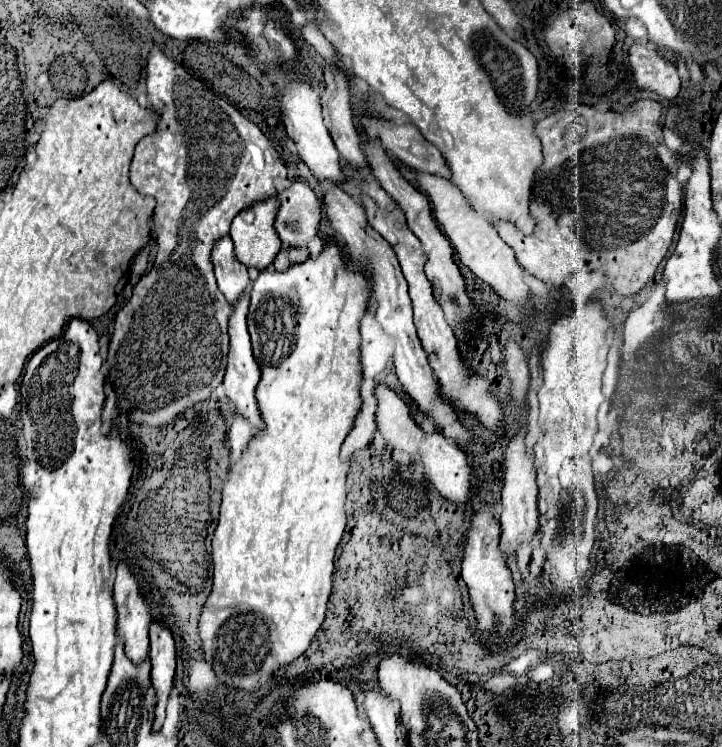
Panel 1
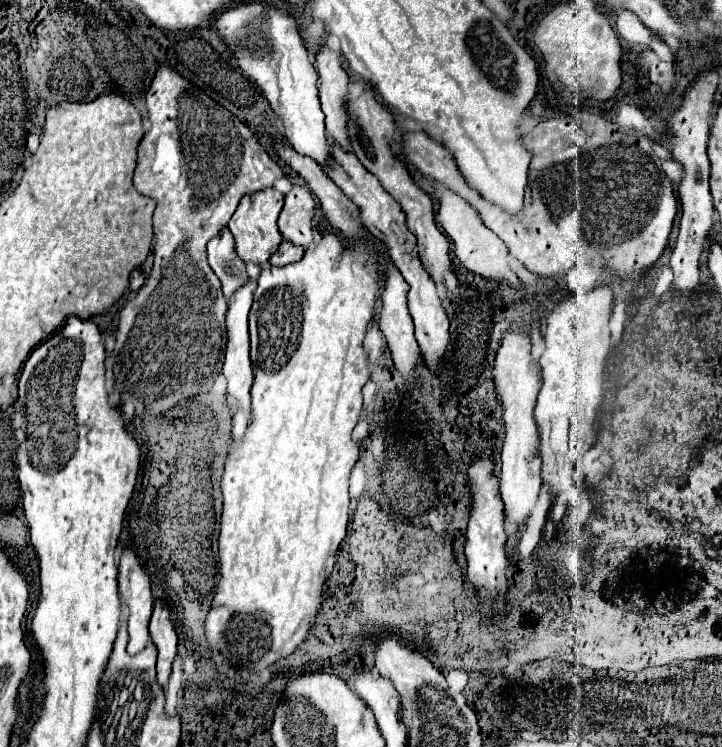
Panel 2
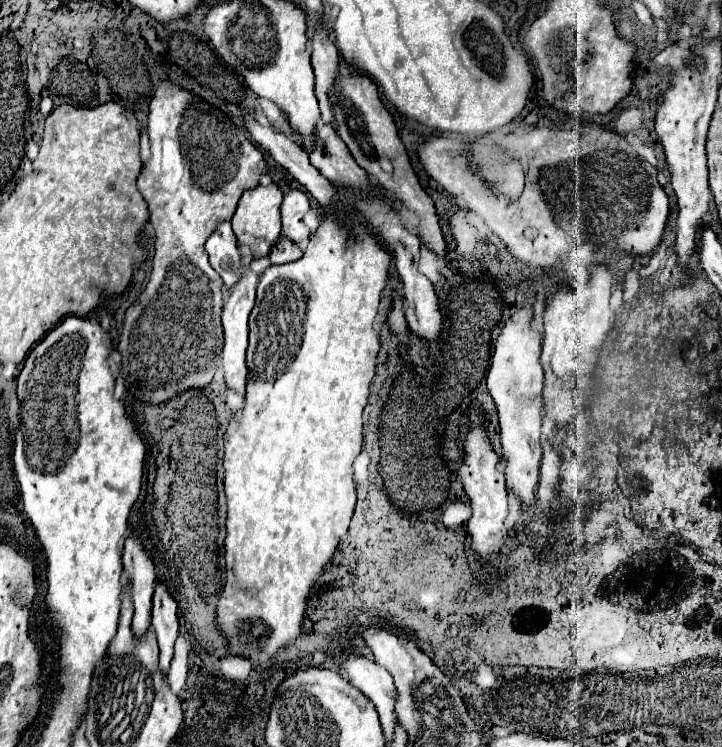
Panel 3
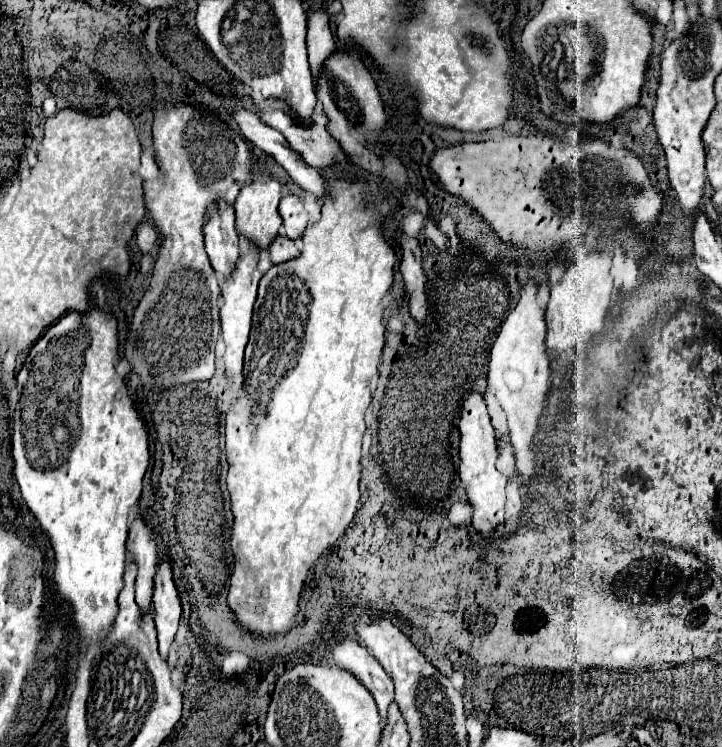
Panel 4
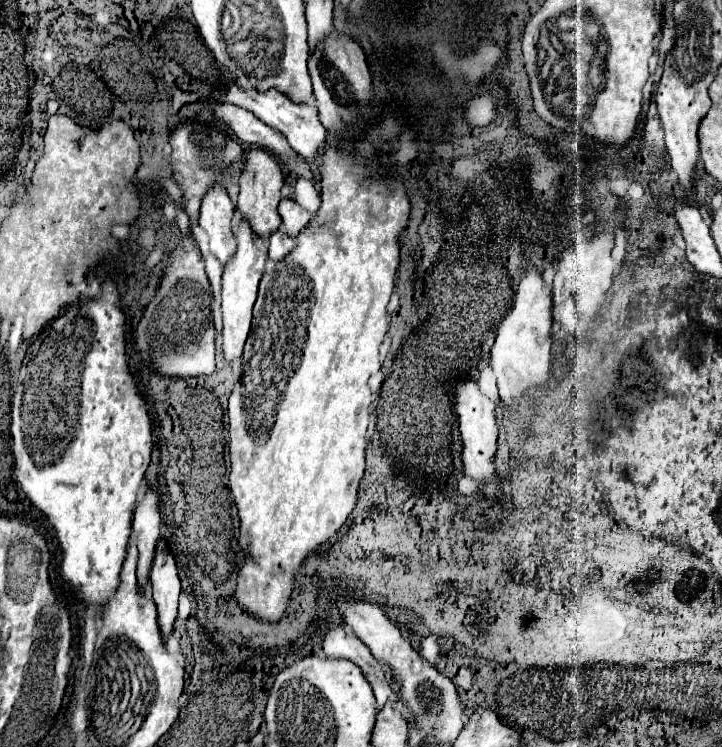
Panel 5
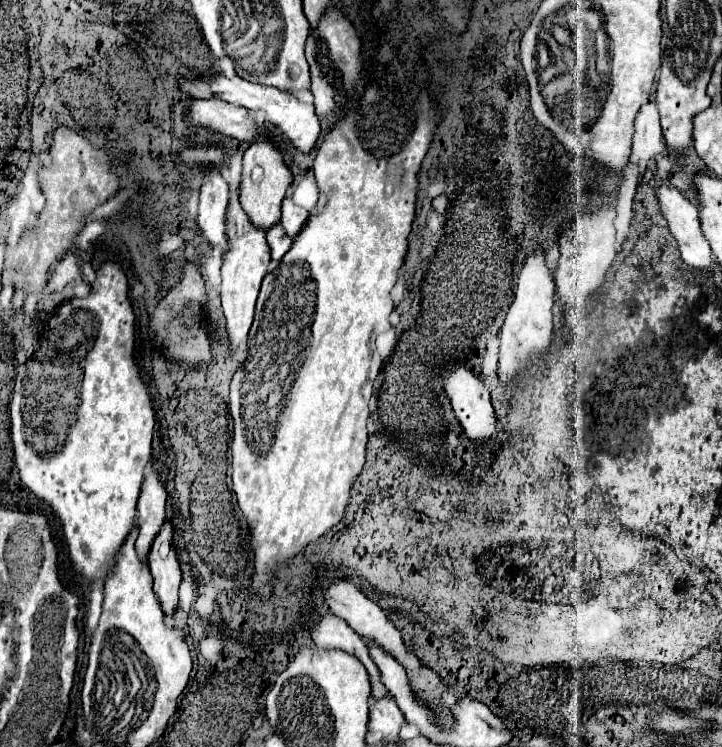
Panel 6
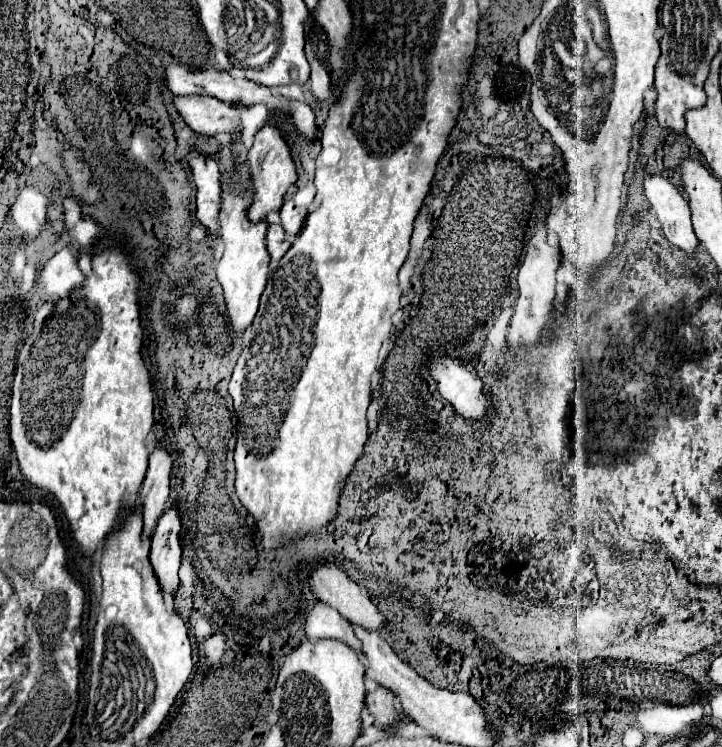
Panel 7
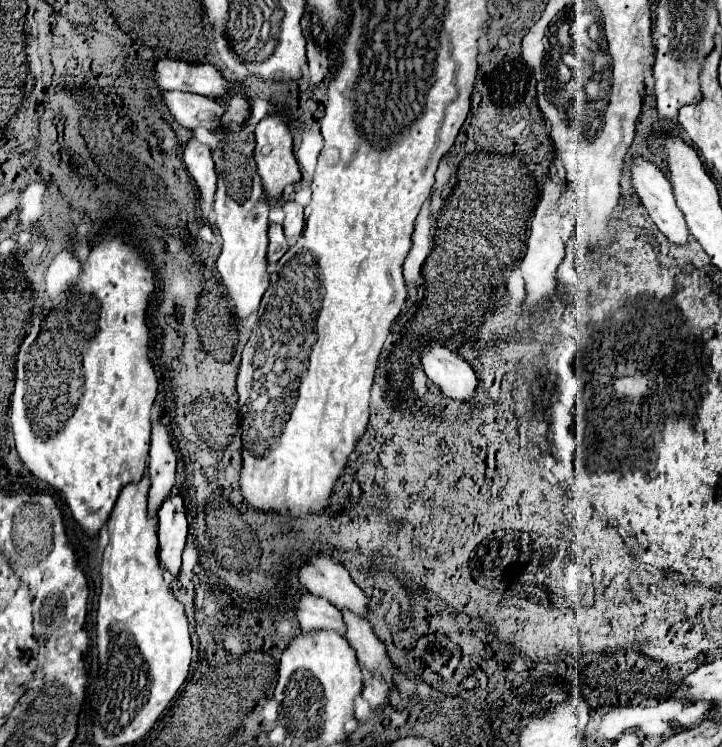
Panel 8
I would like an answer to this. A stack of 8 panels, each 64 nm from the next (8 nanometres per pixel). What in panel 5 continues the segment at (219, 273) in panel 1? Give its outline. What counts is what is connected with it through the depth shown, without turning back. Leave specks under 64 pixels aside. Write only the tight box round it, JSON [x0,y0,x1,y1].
[200,188,236,266]

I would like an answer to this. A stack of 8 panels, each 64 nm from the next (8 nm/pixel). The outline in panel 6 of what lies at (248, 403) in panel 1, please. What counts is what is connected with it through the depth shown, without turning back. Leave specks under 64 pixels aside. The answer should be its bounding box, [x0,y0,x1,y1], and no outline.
[222,176,270,352]

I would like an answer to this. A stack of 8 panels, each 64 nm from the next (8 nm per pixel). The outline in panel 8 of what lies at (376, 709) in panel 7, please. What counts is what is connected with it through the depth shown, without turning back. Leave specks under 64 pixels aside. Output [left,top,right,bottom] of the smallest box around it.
[362,676,390,708]

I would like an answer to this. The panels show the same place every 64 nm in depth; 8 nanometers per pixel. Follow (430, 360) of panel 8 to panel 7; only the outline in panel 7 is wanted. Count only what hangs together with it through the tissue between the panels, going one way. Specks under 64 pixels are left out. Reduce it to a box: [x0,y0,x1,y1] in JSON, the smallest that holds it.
[430,356,488,424]

